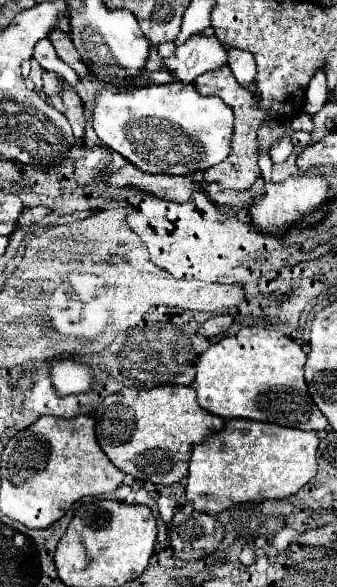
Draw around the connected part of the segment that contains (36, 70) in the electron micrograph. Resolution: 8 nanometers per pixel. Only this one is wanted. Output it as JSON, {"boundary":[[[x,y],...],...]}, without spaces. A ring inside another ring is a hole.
{"boundary":[[[31,59],[31,73],[29,73],[29,79],[31,79],[31,83],[35,85],[35,91],[37,91],[37,93],[41,91],[41,75],[43,75],[43,67],[41,67],[35,59]]]}

